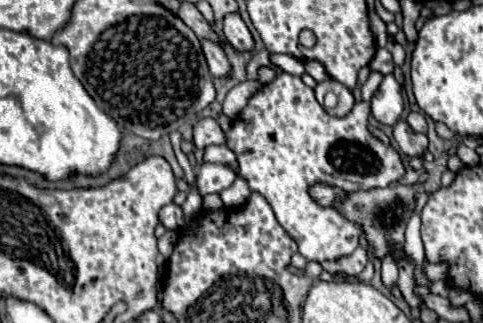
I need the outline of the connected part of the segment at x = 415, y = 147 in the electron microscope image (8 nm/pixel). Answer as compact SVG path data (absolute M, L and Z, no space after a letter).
M399 120L393 128L393 136L399 144L399 148L407 154L407 156L421 156L427 150L427 134L417 134L409 128L407 122Z

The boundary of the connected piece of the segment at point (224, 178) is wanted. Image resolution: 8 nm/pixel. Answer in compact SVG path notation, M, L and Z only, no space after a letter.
M203 164L197 174L197 190L201 196L219 194L235 182L235 172L225 164Z

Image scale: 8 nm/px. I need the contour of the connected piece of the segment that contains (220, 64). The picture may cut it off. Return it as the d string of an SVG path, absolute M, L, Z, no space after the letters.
M203 40L201 48L203 48L203 54L205 54L205 60L209 64L211 74L213 76L227 76L229 74L229 62L227 62L221 46L215 44L213 40Z

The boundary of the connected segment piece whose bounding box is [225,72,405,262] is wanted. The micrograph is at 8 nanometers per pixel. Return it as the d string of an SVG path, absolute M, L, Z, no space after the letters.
M281 72L273 82L265 84L239 112L243 118L243 128L237 128L237 122L235 122L233 130L225 132L225 140L227 140L225 144L235 152L239 162L237 174L243 180L247 180L251 192L261 194L269 202L279 224L297 242L299 252L309 262L345 258L353 254L361 238L359 224L351 224L351 220L347 220L337 208L323 208L321 204L315 204L315 198L309 194L311 184L335 184L335 188L343 192L357 192L359 188L363 190L385 188L391 182L397 182L405 172L405 166L399 154L367 130L367 118L371 114L371 96L377 90L381 78L383 76L379 72L371 72L369 80L363 84L361 102L355 102L349 114L345 114L343 118L337 118L325 112L325 108L317 102L315 92L309 86L305 86L299 76Z

